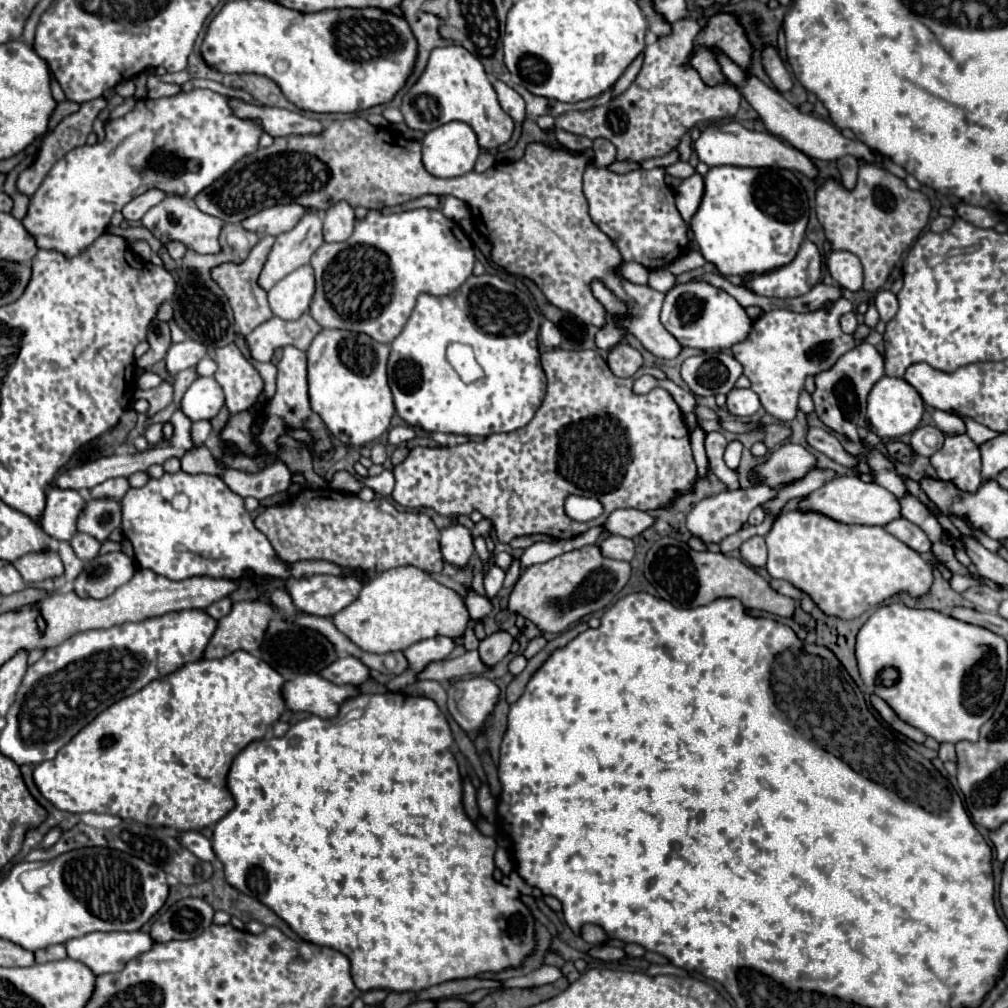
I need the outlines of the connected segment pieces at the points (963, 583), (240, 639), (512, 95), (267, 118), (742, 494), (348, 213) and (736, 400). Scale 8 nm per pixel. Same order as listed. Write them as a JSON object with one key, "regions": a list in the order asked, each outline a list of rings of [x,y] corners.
{"regions":[[[[958,574],[953,575],[949,583],[951,588],[958,593],[964,592],[967,588],[973,585],[982,584],[979,580]]],[[[237,602],[229,616],[219,620],[219,626],[205,648],[205,658],[225,658],[235,650],[253,652],[263,644],[263,634],[275,610],[263,602]]],[[[497,80],[493,86],[495,86],[497,94],[499,94],[499,104],[501,104],[501,108],[503,108],[515,122],[523,122],[523,120],[525,120],[525,102],[523,102],[523,98],[521,98],[513,88],[509,88],[505,82],[501,82],[501,80]]],[[[231,98],[231,106],[235,106],[235,114],[239,114],[239,118],[261,120],[263,130],[273,138],[289,134],[317,134],[323,128],[319,120],[309,120],[297,112],[275,106],[255,106],[241,98]]],[[[759,484],[759,486],[751,486],[751,488],[739,488],[739,490],[723,490],[717,496],[705,498],[701,500],[697,506],[686,516],[686,527],[693,536],[701,538],[703,542],[713,542],[719,544],[723,538],[735,534],[737,530],[741,530],[743,522],[747,520],[749,512],[757,506],[761,506],[763,502],[767,502],[769,498],[773,498],[779,490],[767,486],[767,484]]],[[[339,202],[323,214],[325,242],[345,242],[353,234],[353,226],[355,226],[355,216],[353,208],[347,202]]],[[[733,388],[727,394],[727,410],[735,416],[743,416],[749,418],[759,410],[759,398],[753,390],[741,390],[741,388]]]]}

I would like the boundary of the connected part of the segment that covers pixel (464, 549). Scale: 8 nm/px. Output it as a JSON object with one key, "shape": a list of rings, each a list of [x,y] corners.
{"shape":[[[453,524],[441,532],[441,554],[445,562],[463,568],[467,566],[473,552],[473,536],[461,524]]]}

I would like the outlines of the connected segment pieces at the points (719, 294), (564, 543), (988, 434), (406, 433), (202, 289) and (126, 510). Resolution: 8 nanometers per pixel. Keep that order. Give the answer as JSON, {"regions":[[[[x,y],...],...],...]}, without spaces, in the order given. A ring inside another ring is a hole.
{"regions":[[[[701,280],[677,282],[665,294],[661,324],[679,340],[681,346],[699,350],[731,348],[735,342],[743,342],[743,338],[751,332],[751,318],[745,314],[745,308],[725,290]]],[[[597,526],[597,528],[587,530],[585,534],[579,534],[579,536],[569,538],[569,540],[557,540],[553,544],[537,542],[531,548],[525,550],[525,554],[521,558],[521,566],[527,568],[527,566],[533,566],[533,564],[543,564],[543,562],[553,560],[559,554],[565,554],[565,552],[571,552],[571,550],[579,550],[579,548],[583,548],[587,544],[595,544],[595,540],[597,540],[597,536],[601,532],[603,532],[603,528]]],[[[963,418],[963,422],[965,422],[965,428],[967,428],[967,436],[975,444],[983,444],[983,442],[987,442],[987,440],[991,440],[991,438],[997,436],[997,432],[989,430],[987,426],[983,426],[983,424],[979,424],[979,422],[971,420],[971,418]]],[[[397,426],[397,428],[391,428],[389,432],[389,444],[401,444],[401,442],[407,442],[415,436],[415,430],[409,428],[409,426]]],[[[241,226],[235,228],[235,232],[241,232],[243,234],[243,246],[237,246],[237,244],[229,244],[227,242],[227,236],[225,232],[221,232],[219,240],[221,240],[221,246],[223,250],[219,250],[219,254],[197,254],[193,250],[187,250],[187,254],[183,256],[181,260],[181,278],[179,278],[179,288],[173,296],[173,310],[175,310],[175,324],[185,332],[189,334],[193,340],[197,342],[203,342],[205,346],[209,346],[211,350],[215,348],[221,348],[221,346],[227,346],[231,342],[235,342],[235,322],[233,322],[233,312],[231,312],[231,306],[223,294],[223,290],[211,280],[209,276],[209,270],[217,264],[223,264],[223,262],[243,262],[247,258],[247,252],[257,244],[259,236],[257,234],[251,234],[247,230],[243,230]]],[[[163,474],[161,478],[151,478],[143,488],[131,488],[123,496],[123,534],[129,538],[135,550],[135,560],[139,568],[149,568],[169,580],[185,580],[191,576],[213,576],[213,578],[309,578],[315,574],[335,574],[353,576],[353,570],[343,570],[333,562],[295,562],[295,566],[283,566],[275,558],[275,550],[269,540],[253,526],[253,518],[245,510],[243,498],[229,490],[229,486],[211,474]],[[177,494],[189,498],[187,510],[175,510],[171,500]]]]}

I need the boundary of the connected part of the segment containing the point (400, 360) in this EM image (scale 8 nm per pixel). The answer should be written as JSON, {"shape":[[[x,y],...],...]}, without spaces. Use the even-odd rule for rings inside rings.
{"shape":[[[471,276],[457,292],[447,296],[421,294],[403,332],[391,344],[391,356],[387,364],[389,386],[399,418],[413,428],[461,436],[489,436],[495,432],[513,432],[523,428],[533,418],[545,396],[545,374],[539,364],[537,348],[539,324],[541,316],[537,314],[531,296],[501,280],[499,276]],[[451,342],[473,346],[475,358],[485,370],[481,380],[471,384],[461,382],[457,372],[445,360],[445,348]]]}

